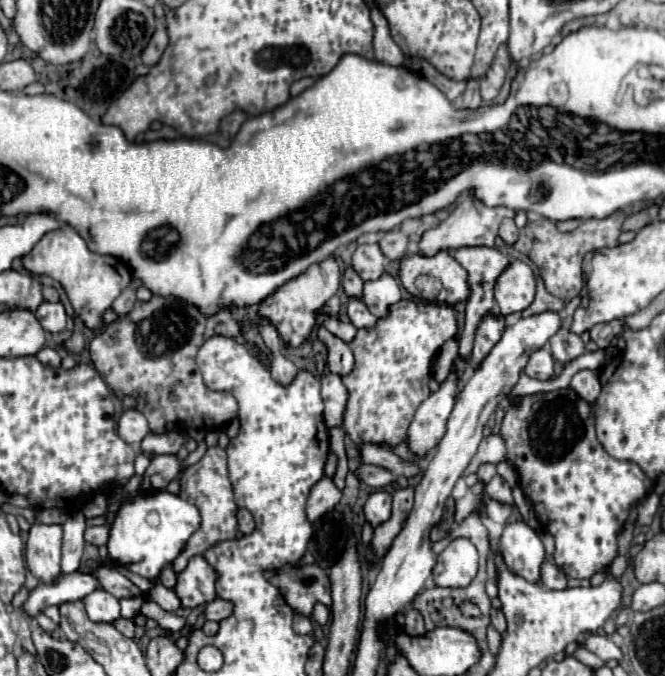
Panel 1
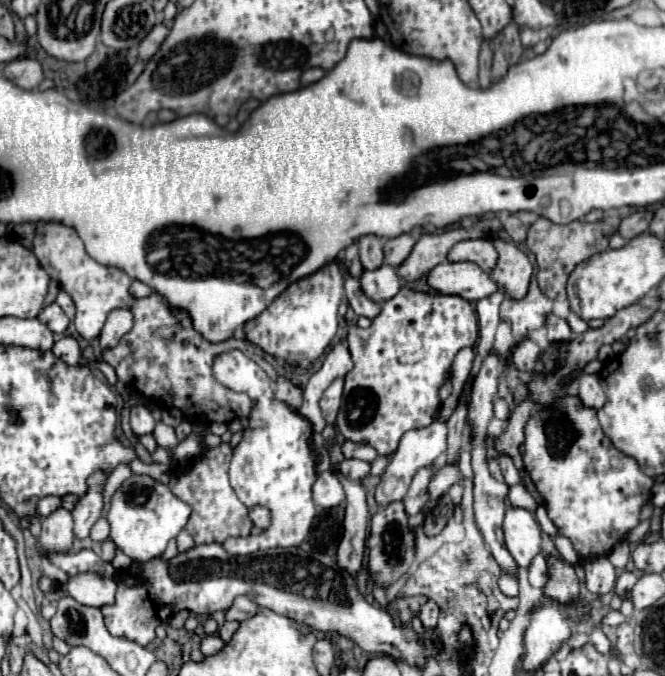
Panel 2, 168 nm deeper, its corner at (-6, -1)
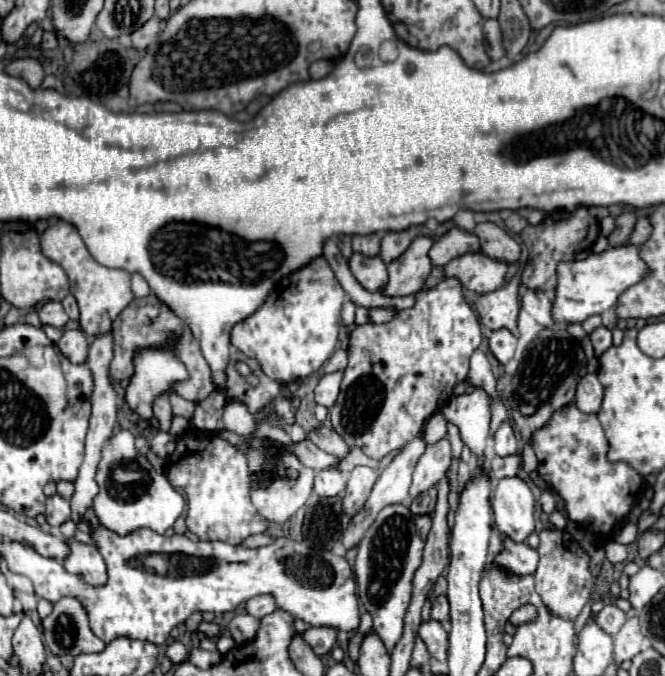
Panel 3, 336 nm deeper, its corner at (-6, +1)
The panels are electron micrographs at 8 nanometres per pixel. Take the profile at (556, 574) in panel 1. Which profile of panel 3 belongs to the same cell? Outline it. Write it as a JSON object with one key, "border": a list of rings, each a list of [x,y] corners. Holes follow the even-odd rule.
{"border":[[[504,538],[504,548],[494,556],[494,564],[514,576],[528,576],[536,572],[538,566],[538,552],[528,546],[528,542],[512,542],[510,538]]]}

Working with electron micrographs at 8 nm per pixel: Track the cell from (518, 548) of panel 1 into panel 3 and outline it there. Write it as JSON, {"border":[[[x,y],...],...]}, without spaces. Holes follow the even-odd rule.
{"border":[[[520,476],[498,480],[492,496],[496,526],[516,542],[524,542],[534,532],[536,500],[530,486]]]}

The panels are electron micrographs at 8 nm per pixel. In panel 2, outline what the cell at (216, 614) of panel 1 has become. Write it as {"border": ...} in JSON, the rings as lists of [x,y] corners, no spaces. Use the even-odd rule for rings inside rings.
{"border":[[[238,596],[232,606],[226,610],[226,620],[246,620],[256,614],[256,602],[252,602],[248,596]]]}

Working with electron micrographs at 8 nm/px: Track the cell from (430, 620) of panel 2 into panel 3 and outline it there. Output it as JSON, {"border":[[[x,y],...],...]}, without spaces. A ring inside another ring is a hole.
{"border":[[[438,596],[436,602],[432,604],[432,618],[442,622],[444,626],[448,626],[450,616],[448,616],[448,598],[446,596]]]}

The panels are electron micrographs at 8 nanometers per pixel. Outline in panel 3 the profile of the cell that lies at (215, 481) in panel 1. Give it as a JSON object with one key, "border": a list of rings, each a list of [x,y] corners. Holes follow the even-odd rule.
{"border":[[[186,432],[178,436],[166,478],[174,488],[184,490],[188,498],[186,526],[200,540],[220,540],[238,546],[244,538],[262,534],[270,526],[270,522],[262,518],[250,502],[252,476],[248,472],[246,454],[218,434]]]}

